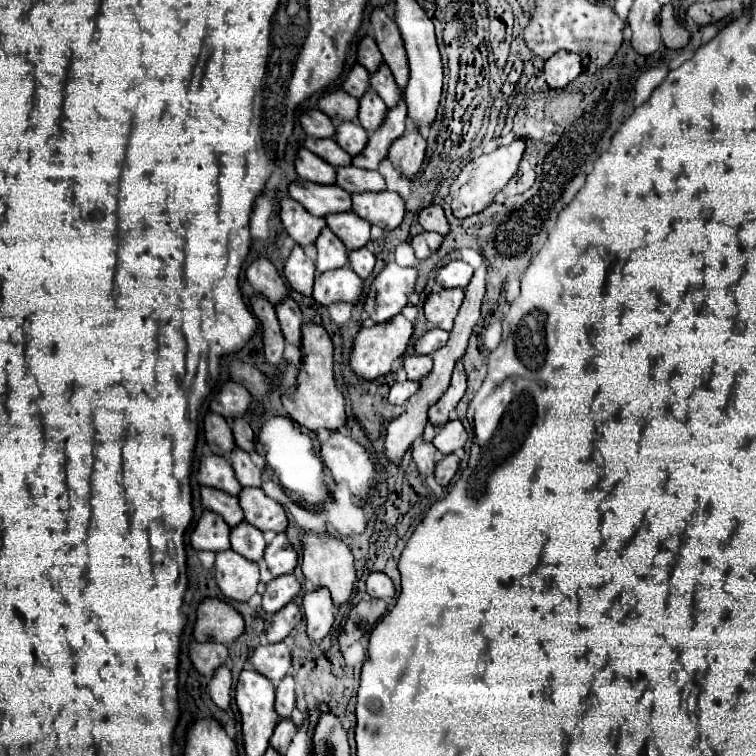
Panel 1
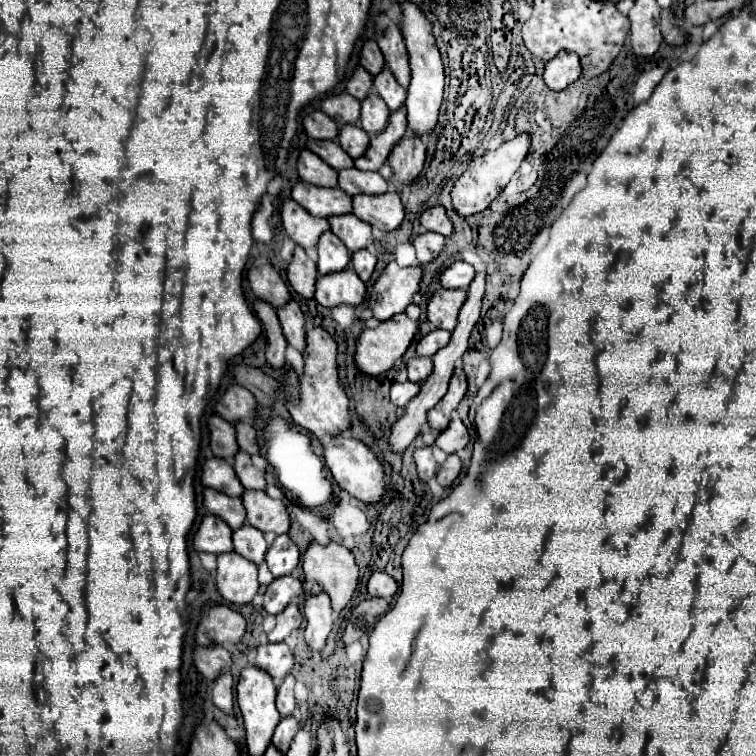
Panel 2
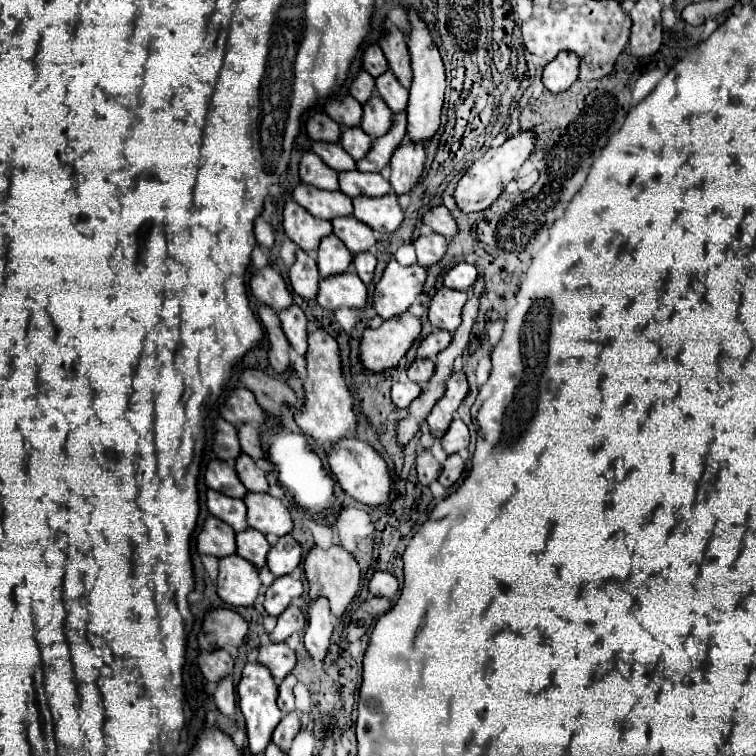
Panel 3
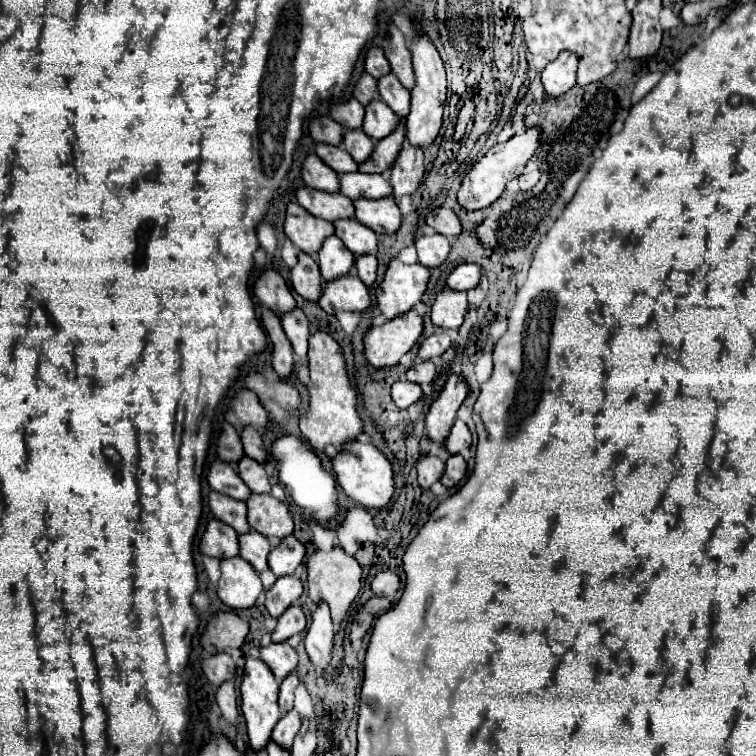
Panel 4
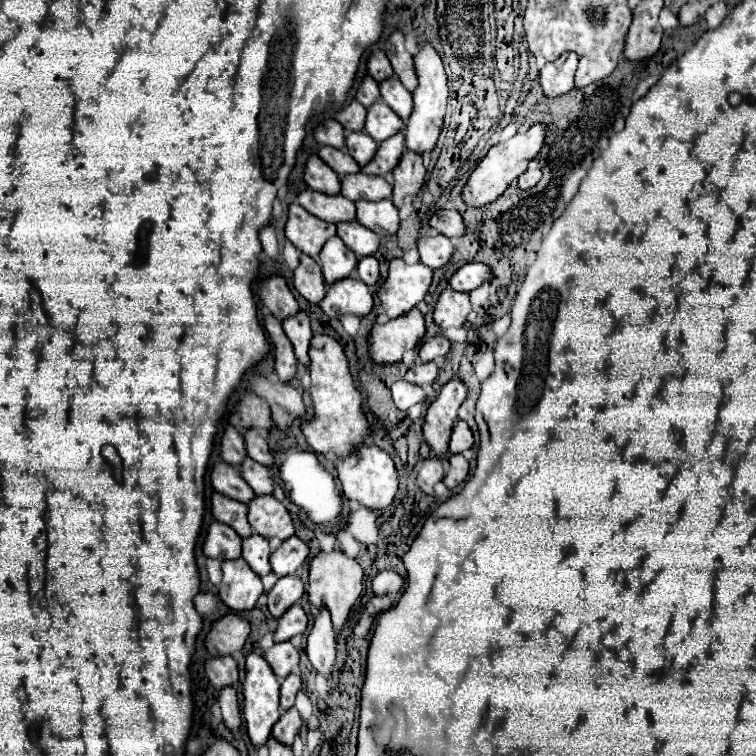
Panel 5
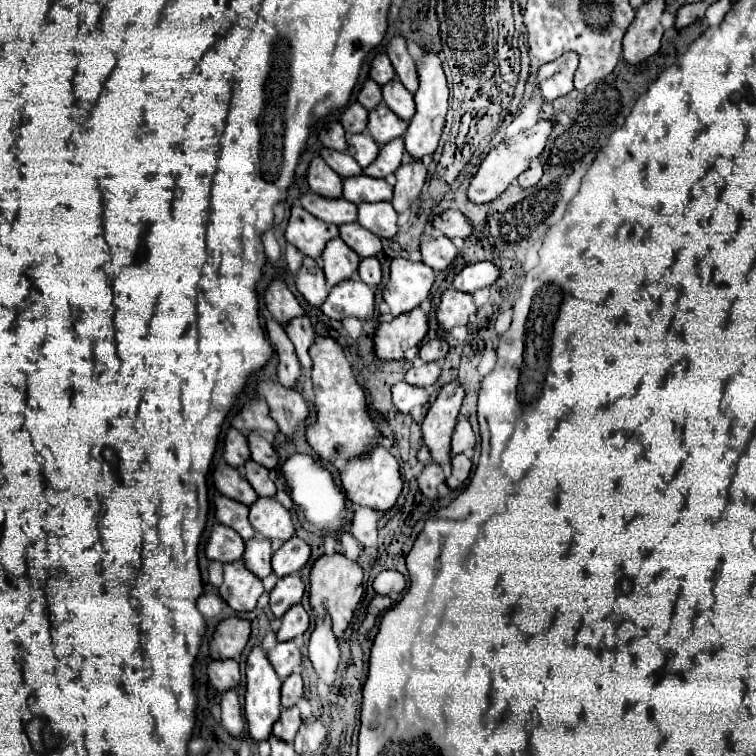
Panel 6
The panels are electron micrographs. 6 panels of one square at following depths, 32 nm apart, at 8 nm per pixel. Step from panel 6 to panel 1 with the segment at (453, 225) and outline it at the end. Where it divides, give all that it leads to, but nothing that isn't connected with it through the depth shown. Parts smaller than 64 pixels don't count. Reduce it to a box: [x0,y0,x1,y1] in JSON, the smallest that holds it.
[418,204,448,234]

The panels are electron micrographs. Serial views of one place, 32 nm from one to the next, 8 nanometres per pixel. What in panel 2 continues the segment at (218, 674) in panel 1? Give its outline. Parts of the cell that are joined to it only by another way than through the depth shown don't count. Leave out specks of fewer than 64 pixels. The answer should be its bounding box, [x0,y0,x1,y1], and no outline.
[212,670,234,714]

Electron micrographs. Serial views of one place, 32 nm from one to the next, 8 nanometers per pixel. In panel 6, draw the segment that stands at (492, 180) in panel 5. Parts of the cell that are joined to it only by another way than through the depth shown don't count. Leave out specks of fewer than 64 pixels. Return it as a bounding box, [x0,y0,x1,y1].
[466,120,552,204]

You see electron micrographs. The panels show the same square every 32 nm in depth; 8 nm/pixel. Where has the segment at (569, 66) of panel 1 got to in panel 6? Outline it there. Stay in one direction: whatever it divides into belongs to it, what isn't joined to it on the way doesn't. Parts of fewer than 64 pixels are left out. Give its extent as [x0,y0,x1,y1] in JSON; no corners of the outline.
[538,52,578,100]

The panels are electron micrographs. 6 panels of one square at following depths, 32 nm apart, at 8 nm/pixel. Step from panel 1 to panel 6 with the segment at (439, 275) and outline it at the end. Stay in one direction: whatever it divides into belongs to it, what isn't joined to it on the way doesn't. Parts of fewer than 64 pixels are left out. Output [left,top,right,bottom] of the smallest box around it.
[452,262,498,292]

